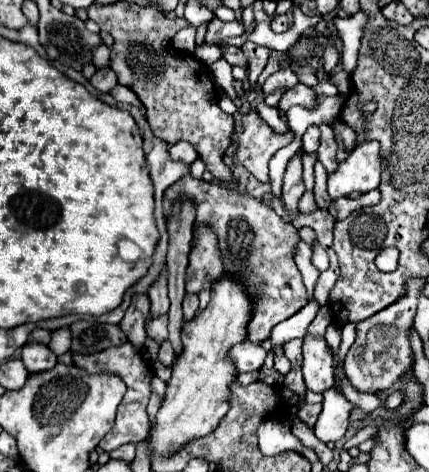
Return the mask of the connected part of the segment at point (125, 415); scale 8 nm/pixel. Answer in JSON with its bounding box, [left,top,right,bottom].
[72,341,154,453]

